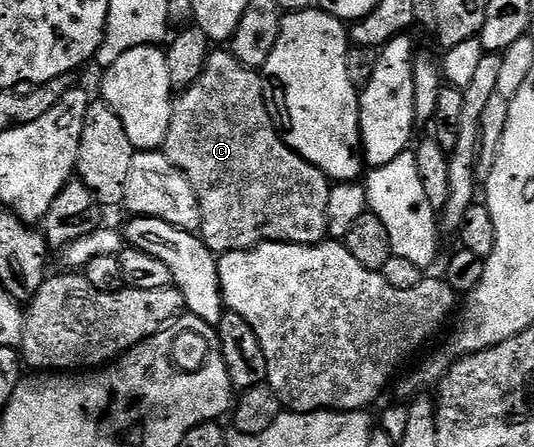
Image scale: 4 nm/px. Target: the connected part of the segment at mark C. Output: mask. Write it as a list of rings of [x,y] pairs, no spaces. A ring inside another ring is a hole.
[[[228,50],[211,51],[206,58],[206,65],[200,78],[196,78],[196,82],[192,82],[192,86],[181,89],[179,96],[182,97],[179,100],[177,97],[173,101],[168,132],[160,150],[166,155],[168,162],[172,162],[172,166],[176,166],[192,186],[202,215],[200,238],[211,252],[215,254],[239,252],[254,248],[258,244],[320,244],[327,239],[326,210],[328,194],[332,187],[331,181],[326,179],[326,175],[322,171],[309,164],[307,160],[300,158],[283,142],[278,129],[274,127],[274,119],[271,118],[270,111],[266,109],[266,90],[263,77],[255,69],[246,68],[240,62],[236,62],[236,58]]]

